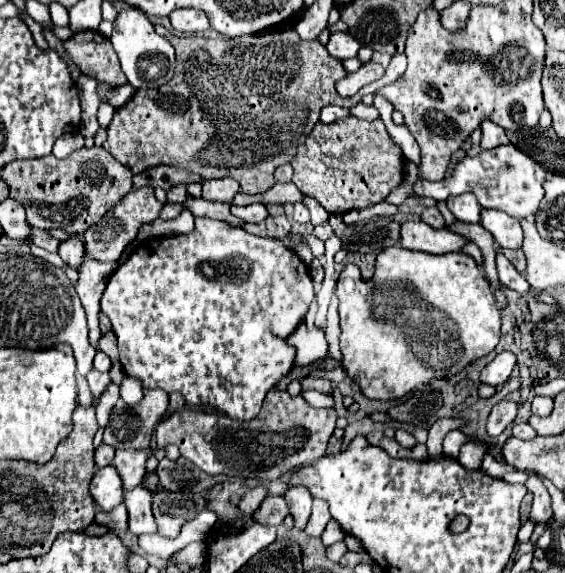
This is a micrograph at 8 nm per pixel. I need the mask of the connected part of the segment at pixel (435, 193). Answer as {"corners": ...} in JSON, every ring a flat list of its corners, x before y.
{"corners":[[505,144,487,152,483,150,475,158,463,158,455,166,453,174,441,182,419,178,413,184,413,194,429,196,433,200,445,200,451,194,473,192,483,208,495,208,507,212,513,218,525,218,525,216,533,216,539,208,539,202,545,194,543,180,545,180,545,170,541,168,541,164,531,160,527,154,519,152,513,144]]}

